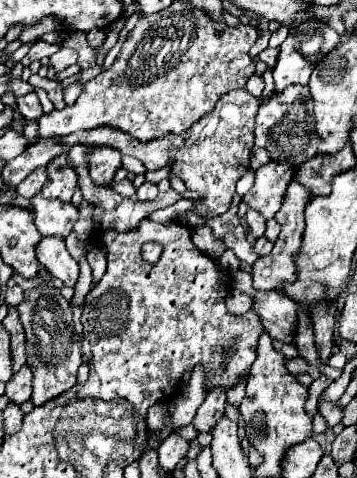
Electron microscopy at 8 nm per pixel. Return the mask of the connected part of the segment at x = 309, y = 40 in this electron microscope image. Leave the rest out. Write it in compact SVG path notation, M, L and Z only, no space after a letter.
M319 19L313 21L313 23L301 23L301 27L293 27L289 31L289 37L279 47L279 57L277 57L277 63L275 63L275 69L273 69L275 91L281 93L287 85L293 85L293 83L307 85L311 71L335 47L337 41L339 41L339 33Z

